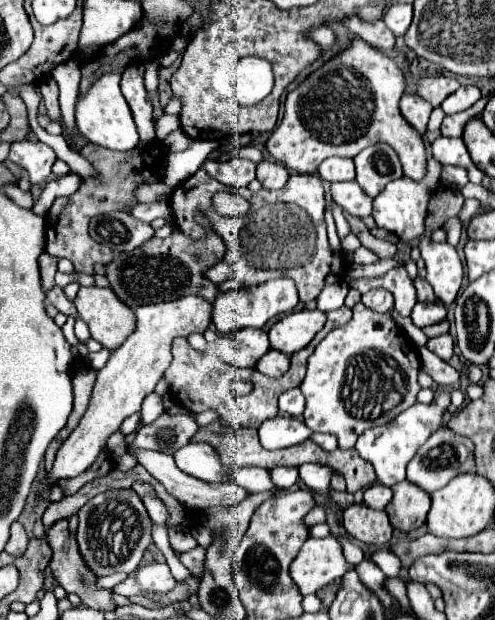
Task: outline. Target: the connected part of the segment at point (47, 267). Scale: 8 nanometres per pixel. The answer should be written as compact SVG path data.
M43 252L43 254L39 256L39 270L41 270L43 288L49 290L51 286L55 286L53 278L55 278L55 272L57 272L57 258L55 258L55 256L49 256L47 252Z

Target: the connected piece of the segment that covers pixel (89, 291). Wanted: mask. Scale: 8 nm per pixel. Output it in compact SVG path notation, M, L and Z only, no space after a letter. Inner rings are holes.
M81 286L75 298L79 318L89 326L91 338L103 348L115 350L135 330L135 314L111 288Z

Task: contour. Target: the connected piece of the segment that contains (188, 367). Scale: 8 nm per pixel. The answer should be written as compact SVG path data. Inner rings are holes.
M181 336L173 340L173 362L169 370L165 370L169 392L179 404L183 404L183 408L187 408L189 412L203 412L213 408L219 412L221 422L229 424L231 428L259 428L257 424L277 416L277 398L285 390L285 378L289 378L289 374L285 374L283 378L269 378L255 368L233 368L231 364L225 364L209 352L191 348L187 338ZM233 380L245 380L253 386L253 390L245 396L233 396L233 392L229 390Z

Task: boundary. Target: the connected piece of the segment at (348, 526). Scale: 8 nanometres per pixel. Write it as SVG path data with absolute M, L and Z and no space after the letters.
M349 504L345 508L345 530L359 542L385 544L391 540L393 528L383 510L373 510L365 504Z

